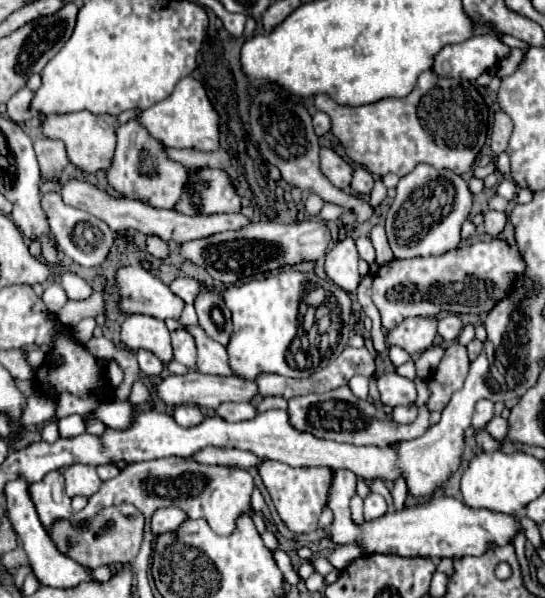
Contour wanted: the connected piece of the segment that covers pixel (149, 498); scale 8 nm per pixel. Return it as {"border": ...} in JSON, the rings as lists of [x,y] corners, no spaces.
{"border":[[[162,458],[162,460],[150,460],[150,462],[138,462],[130,464],[126,470],[122,470],[116,478],[106,480],[102,488],[90,496],[88,504],[72,516],[72,524],[76,528],[84,528],[104,506],[130,502],[140,512],[154,512],[158,508],[166,506],[178,506],[182,508],[190,518],[204,518],[210,528],[220,534],[228,536],[234,532],[234,524],[238,516],[254,516],[250,496],[254,490],[252,476],[248,470],[232,468],[232,466],[206,466],[198,464],[194,460],[186,458]]]}

